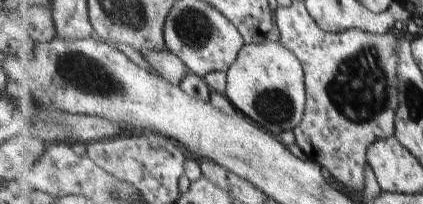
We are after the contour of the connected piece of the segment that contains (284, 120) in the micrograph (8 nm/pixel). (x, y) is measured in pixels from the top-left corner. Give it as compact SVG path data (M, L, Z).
M267 40L260 45L247 45L228 70L226 95L235 109L243 111L255 122L277 136L293 131L301 122L307 108L306 72L299 58L280 41Z

